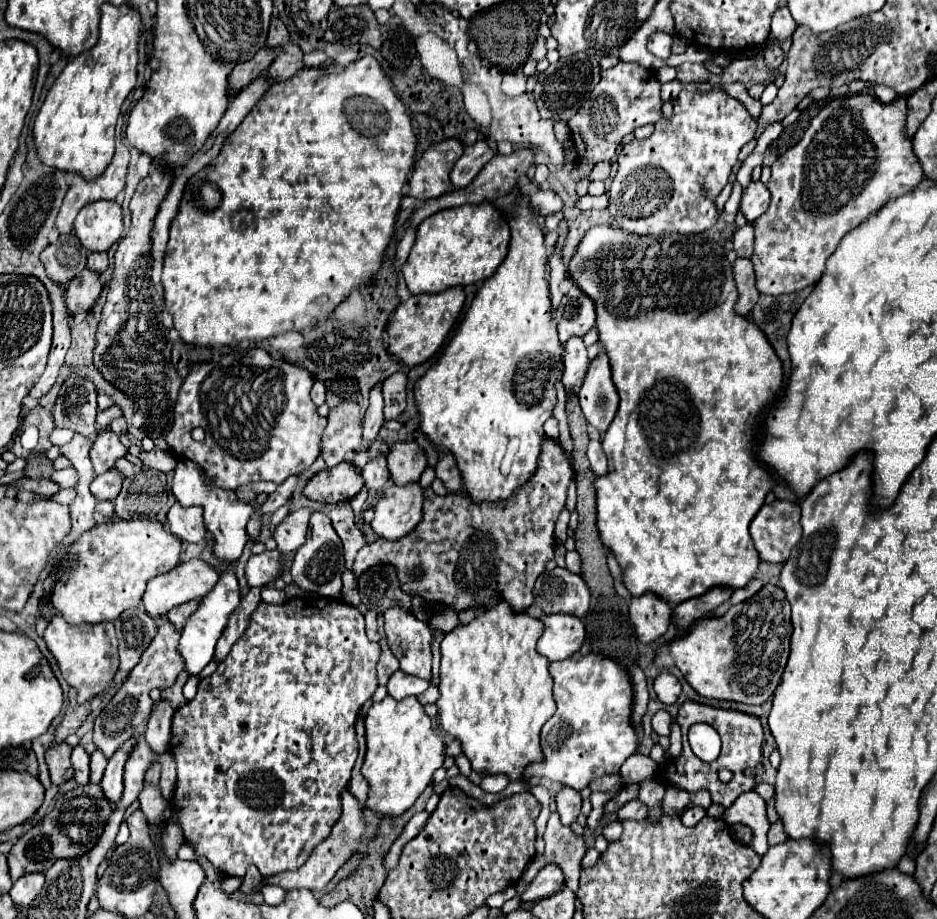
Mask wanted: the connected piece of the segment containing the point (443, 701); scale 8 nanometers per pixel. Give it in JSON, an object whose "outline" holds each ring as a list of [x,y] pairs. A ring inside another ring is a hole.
{"outline":[[[506,600],[494,608],[480,612],[472,622],[458,624],[442,640],[442,664],[440,664],[440,700],[438,706],[438,730],[456,736],[462,742],[464,754],[472,762],[476,772],[508,774],[510,780],[522,778],[522,770],[530,762],[538,762],[540,754],[540,730],[546,720],[556,712],[552,700],[552,674],[550,662],[536,652],[536,642],[544,632],[540,618],[526,612],[514,612]]]}

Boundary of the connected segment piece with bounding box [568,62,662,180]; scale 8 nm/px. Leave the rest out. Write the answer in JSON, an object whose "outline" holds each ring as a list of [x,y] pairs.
{"outline":[[[618,62],[614,68],[602,70],[602,80],[588,96],[588,102],[584,102],[584,106],[568,120],[572,128],[572,140],[580,156],[580,162],[572,172],[574,180],[588,176],[594,164],[602,160],[612,160],[616,148],[620,146],[620,140],[634,128],[644,124],[656,124],[662,118],[660,86],[662,84],[658,82],[656,72],[638,64]]]}

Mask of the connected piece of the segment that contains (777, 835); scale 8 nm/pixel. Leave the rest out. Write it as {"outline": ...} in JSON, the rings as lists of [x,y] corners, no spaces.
{"outline":[[[778,820],[778,822],[774,822],[772,826],[770,826],[770,830],[768,830],[768,844],[772,846],[772,844],[780,844],[780,842],[784,842],[788,838],[788,834],[784,832],[784,824]]]}

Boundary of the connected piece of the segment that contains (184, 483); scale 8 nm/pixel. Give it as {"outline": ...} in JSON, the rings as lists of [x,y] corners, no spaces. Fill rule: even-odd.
{"outline":[[[178,460],[176,476],[172,480],[172,492],[182,506],[202,506],[204,508],[204,524],[214,534],[214,554],[224,562],[234,562],[240,558],[244,544],[248,542],[246,524],[252,514],[258,510],[256,502],[244,502],[236,496],[234,490],[224,490],[218,486],[210,486],[210,478],[204,474],[200,466],[192,460]]]}

